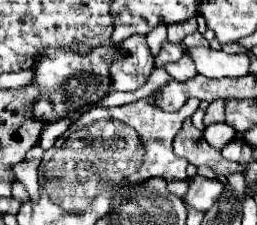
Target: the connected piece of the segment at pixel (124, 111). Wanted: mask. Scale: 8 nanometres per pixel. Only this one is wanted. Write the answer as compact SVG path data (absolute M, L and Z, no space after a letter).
M147 96L147 98L137 100L137 102L115 106L115 108L103 108L103 106L91 108L89 112L79 116L79 126L83 126L83 122L95 122L95 118L119 118L119 122L127 122L127 126L131 126L135 130L135 134L139 134L139 142L143 142L143 166L139 166L139 170L135 170L135 174L121 174L121 182L125 180L123 182L125 185L143 183L145 180L153 178L153 176L159 176L167 182L187 180L187 174L185 174L187 162L173 154L173 138L177 136L183 120L189 118L197 108L199 108L199 100L189 98L181 110L167 112L167 110L163 110L155 104L155 96Z

